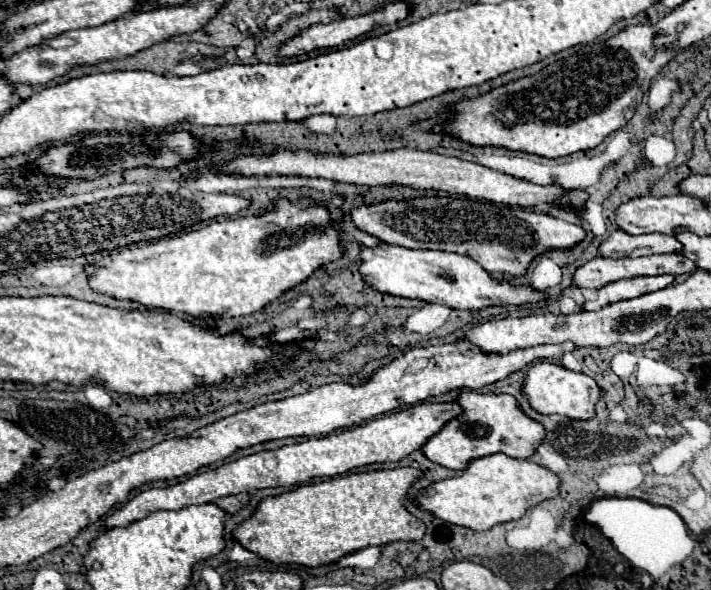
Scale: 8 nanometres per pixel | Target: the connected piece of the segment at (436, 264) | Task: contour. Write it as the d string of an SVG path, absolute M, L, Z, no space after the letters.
M376 244L370 246L370 252L372 258L360 262L360 274L370 288L382 294L418 298L456 310L482 310L492 304L520 306L544 298L544 294L536 292L530 286L512 286L508 282L496 282L478 262L462 254L442 250L412 250L394 244Z

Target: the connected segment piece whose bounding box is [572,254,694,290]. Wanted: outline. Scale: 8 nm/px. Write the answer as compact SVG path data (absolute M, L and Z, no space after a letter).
M660 254L640 258L594 258L576 268L572 274L572 286L576 288L602 288L610 282L634 276L658 276L658 274L682 274L694 270L694 264L682 254Z

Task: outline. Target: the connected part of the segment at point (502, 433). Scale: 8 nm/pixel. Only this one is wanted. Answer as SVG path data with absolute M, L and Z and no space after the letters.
M462 390L456 402L460 404L462 414L446 422L444 428L422 446L424 456L444 468L464 470L470 460L498 452L510 458L528 458L544 438L544 426L524 416L516 398L510 394L480 394Z

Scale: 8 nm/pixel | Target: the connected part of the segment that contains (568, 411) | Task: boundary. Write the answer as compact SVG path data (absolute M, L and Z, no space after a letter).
M536 362L528 368L522 384L522 392L528 398L530 406L540 412L540 414L560 414L566 418L576 418L576 420L588 420L594 416L594 404L600 400L602 390L598 384L582 374L582 372L572 372L560 364L552 362Z

